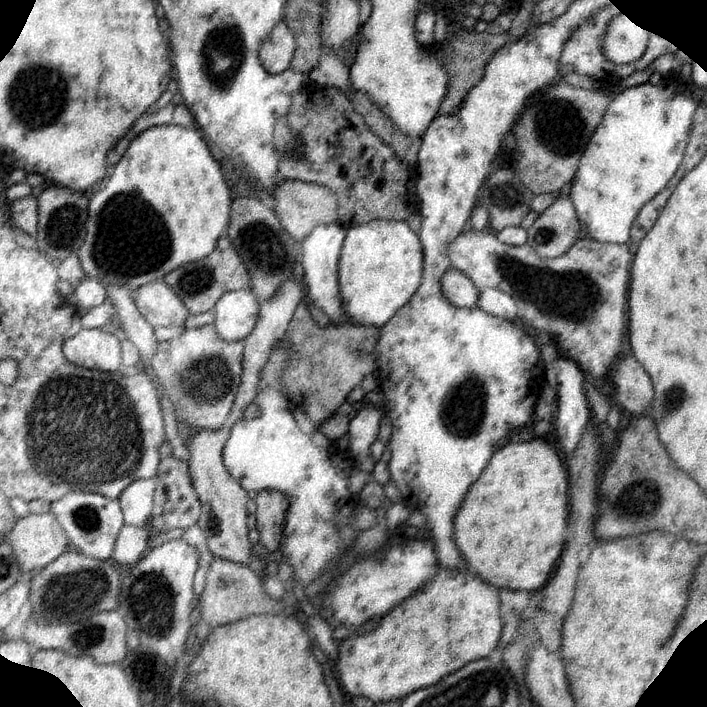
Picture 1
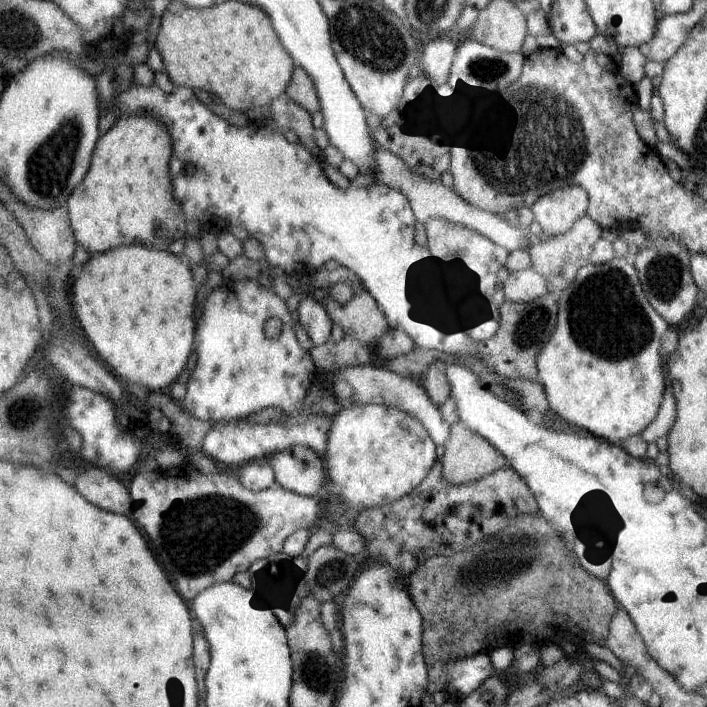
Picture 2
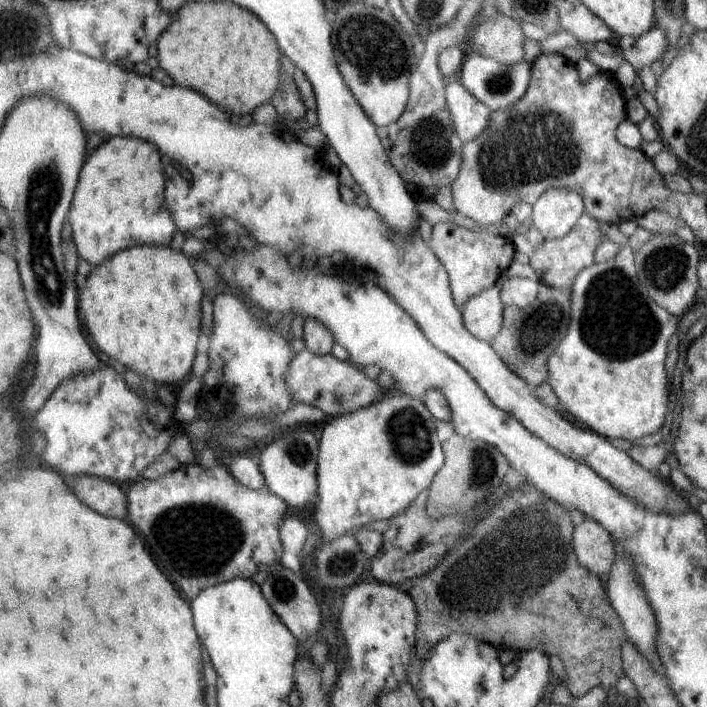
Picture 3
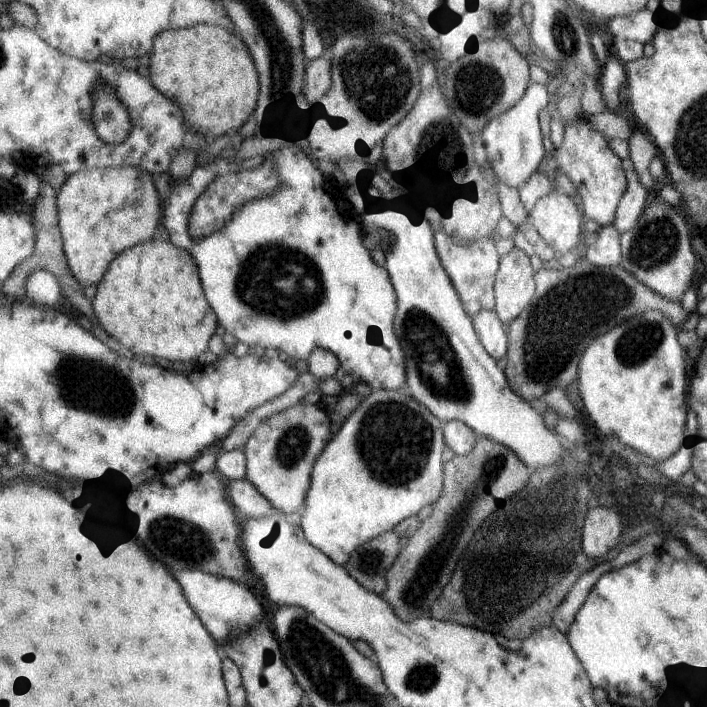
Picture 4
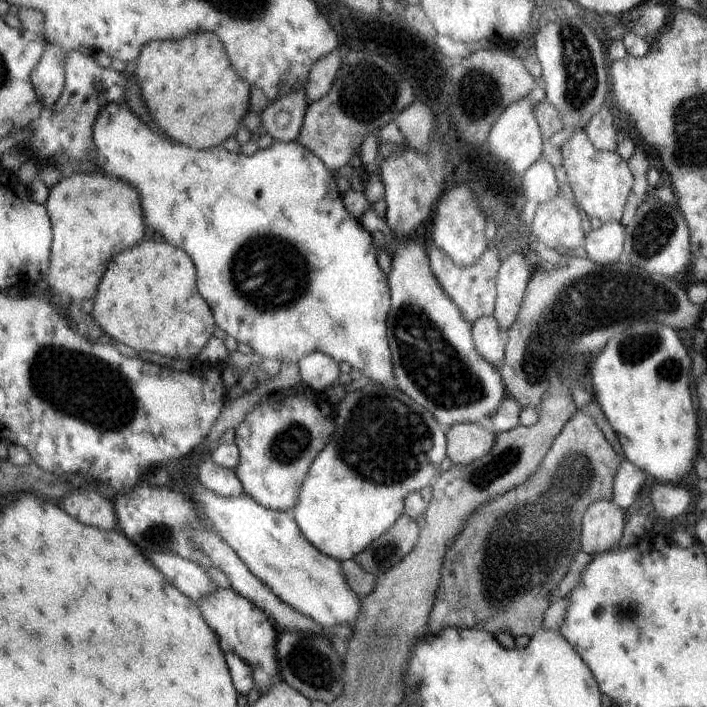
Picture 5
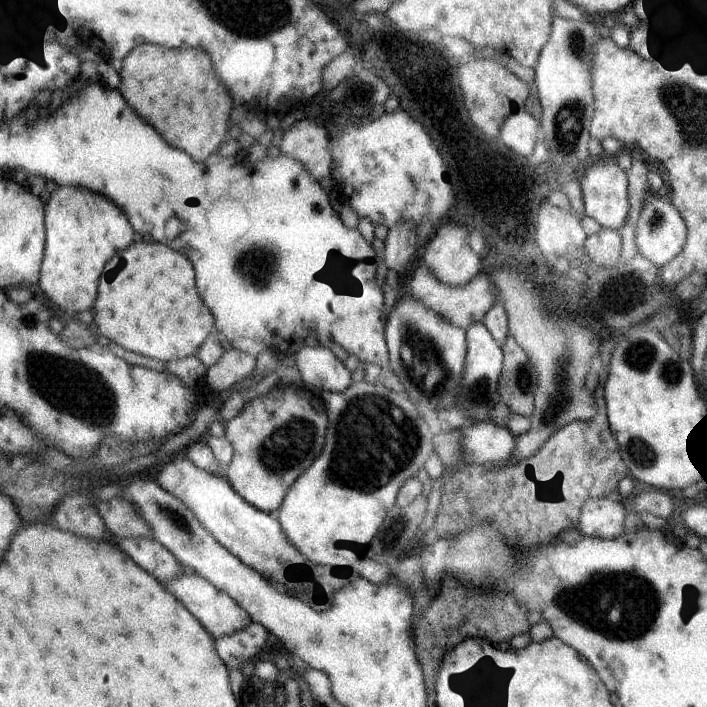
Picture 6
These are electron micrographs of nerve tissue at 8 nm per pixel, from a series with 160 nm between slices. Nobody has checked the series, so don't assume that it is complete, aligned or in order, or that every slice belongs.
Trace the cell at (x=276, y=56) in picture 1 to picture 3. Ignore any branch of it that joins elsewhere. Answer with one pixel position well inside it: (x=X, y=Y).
(x=594, y=547)

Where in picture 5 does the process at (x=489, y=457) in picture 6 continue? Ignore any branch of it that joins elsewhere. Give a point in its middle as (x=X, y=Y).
(x=467, y=443)

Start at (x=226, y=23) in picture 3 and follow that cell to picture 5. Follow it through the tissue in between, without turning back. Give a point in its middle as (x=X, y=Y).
(x=200, y=100)

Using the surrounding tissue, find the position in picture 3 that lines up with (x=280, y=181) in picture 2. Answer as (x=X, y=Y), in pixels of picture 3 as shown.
(x=280, y=181)

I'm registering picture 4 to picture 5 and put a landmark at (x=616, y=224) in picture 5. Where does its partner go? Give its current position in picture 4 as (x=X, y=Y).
(x=616, y=224)

